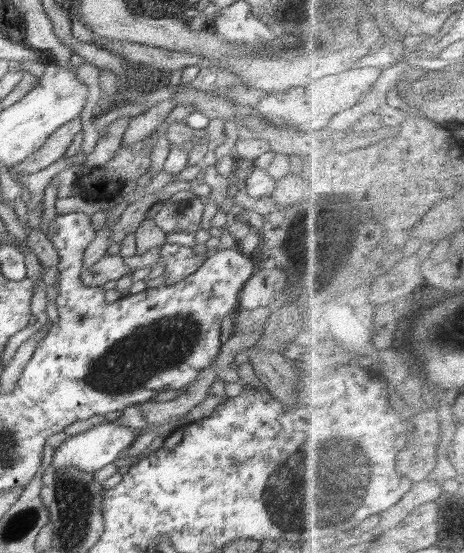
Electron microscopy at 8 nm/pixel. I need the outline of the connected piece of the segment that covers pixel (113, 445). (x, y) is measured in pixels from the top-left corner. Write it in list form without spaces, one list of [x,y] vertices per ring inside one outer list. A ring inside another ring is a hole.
[[[106,420],[104,424],[95,425],[83,433],[67,437],[64,443],[55,449],[52,466],[54,469],[76,466],[82,471],[95,472],[110,463],[114,463],[114,460],[118,460],[120,452],[129,449],[137,436],[130,427]]]

